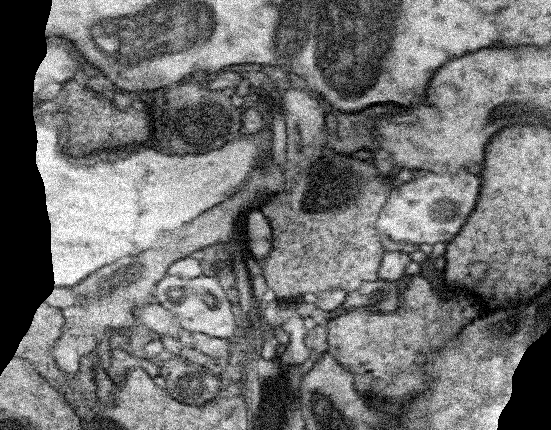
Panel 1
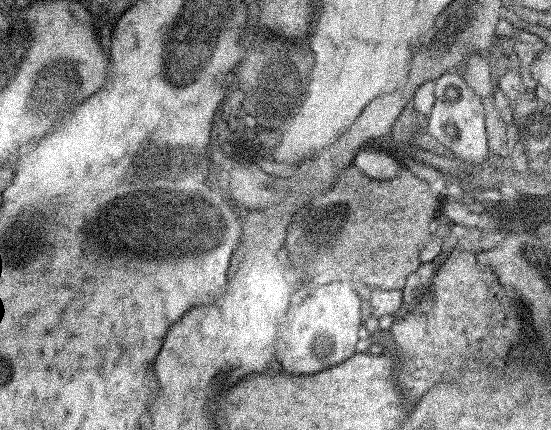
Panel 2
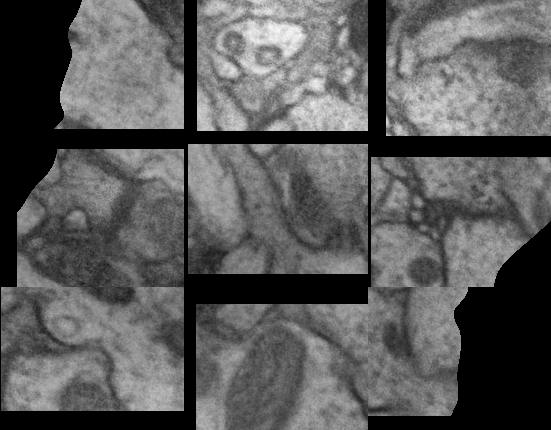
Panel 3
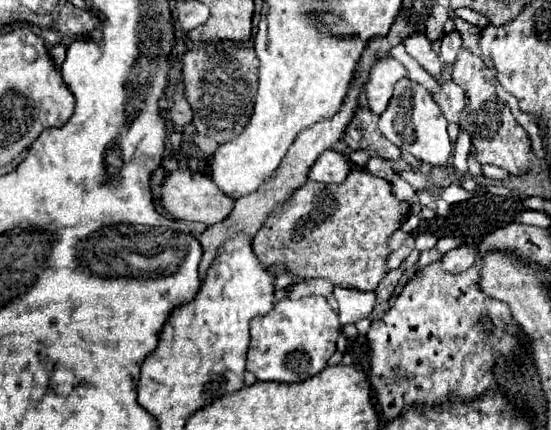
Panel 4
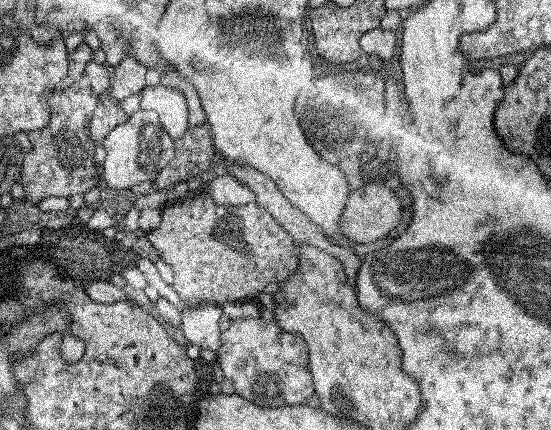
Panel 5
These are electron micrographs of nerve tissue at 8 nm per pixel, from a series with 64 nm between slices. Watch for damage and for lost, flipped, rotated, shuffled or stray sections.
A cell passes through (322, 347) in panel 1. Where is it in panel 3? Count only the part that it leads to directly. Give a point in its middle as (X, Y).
(390, 83)

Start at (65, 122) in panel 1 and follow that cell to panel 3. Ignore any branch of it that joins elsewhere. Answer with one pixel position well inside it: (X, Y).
(85, 184)

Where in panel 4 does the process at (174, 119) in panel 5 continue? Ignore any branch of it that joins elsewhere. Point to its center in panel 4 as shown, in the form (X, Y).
(384, 74)

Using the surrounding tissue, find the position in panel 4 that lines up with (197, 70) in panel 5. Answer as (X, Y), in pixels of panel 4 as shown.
(353, 46)

